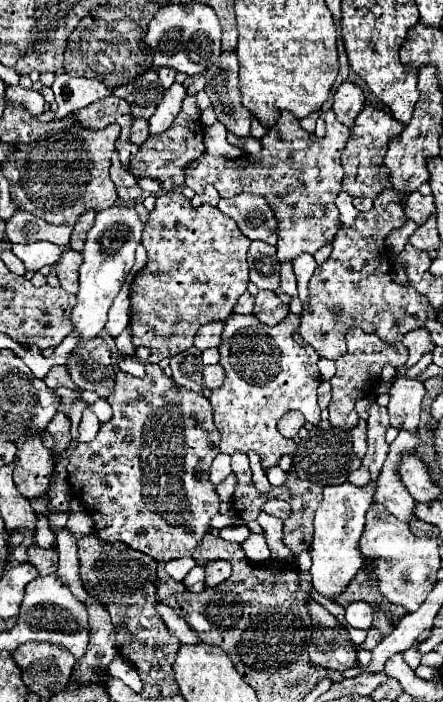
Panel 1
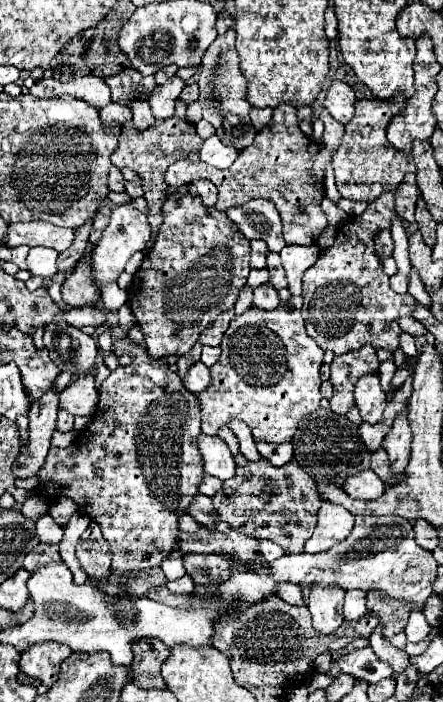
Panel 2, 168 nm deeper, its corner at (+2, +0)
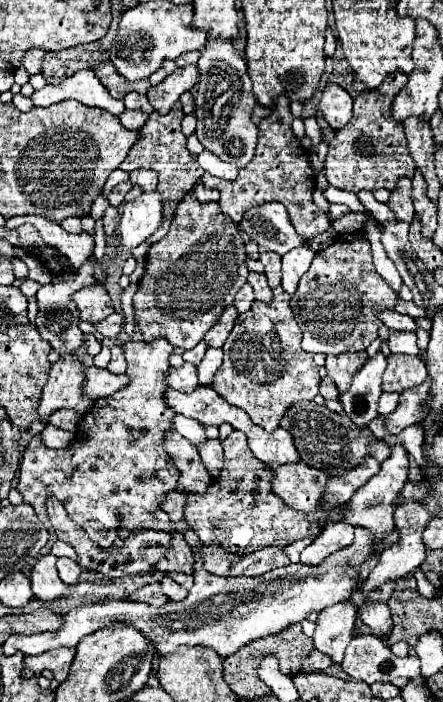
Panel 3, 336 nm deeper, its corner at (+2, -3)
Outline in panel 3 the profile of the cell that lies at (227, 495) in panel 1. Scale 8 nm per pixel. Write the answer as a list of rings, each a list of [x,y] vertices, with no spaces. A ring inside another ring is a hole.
[[[169,432],[165,436],[165,450],[181,472],[179,486],[183,490],[203,494],[211,484],[211,476],[203,466],[199,452],[189,442],[185,442],[185,438],[181,438],[181,434],[177,432]]]

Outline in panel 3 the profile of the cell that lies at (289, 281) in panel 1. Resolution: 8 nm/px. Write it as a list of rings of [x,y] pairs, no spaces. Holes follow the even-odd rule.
[[[259,250],[261,252],[261,262],[265,266],[265,276],[267,276],[267,282],[271,288],[277,288],[281,286],[281,256],[275,254],[275,252],[269,252],[269,250]]]

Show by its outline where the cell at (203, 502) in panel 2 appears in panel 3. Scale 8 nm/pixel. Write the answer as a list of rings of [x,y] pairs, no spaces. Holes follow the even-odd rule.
[[[176,490],[171,492],[171,496],[167,496],[165,502],[163,502],[163,510],[171,516],[172,522],[178,522],[184,519],[185,494],[176,492]]]

